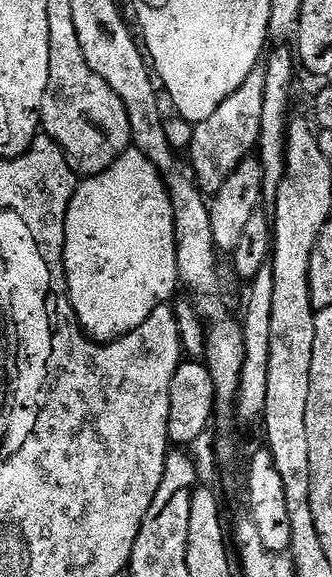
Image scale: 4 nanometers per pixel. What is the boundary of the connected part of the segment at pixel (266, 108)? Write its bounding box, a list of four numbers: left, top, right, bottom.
[257,46,297,205]

